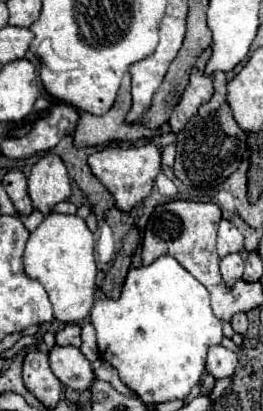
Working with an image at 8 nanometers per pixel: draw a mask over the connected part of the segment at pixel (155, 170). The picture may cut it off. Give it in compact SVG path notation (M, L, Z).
M155 144L145 146L131 146L131 148L105 148L93 156L89 156L91 172L109 188L109 192L115 196L117 208L123 212L129 212L133 206L137 206L141 200L145 200L153 188L153 182L157 174L161 172L161 150Z

